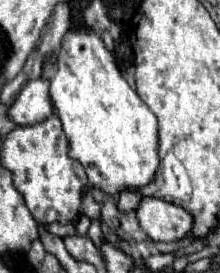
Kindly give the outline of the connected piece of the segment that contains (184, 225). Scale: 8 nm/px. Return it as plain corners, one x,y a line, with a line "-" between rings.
142,198
136,214
142,230
152,240
178,242
184,240
194,226
194,216
186,208
158,198

